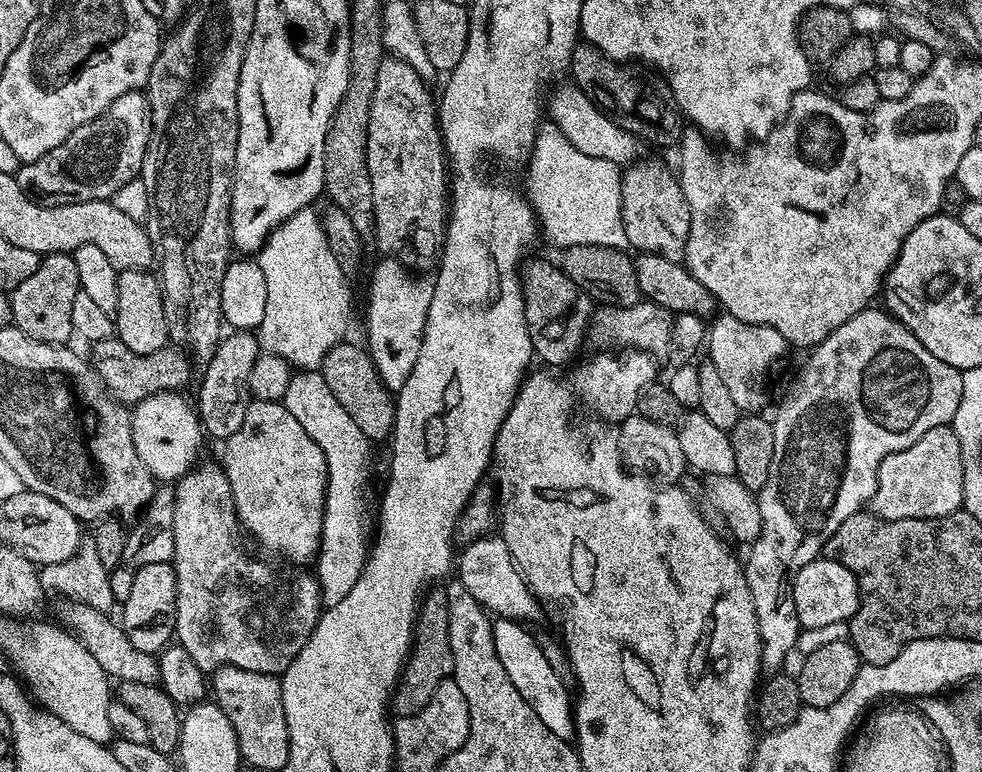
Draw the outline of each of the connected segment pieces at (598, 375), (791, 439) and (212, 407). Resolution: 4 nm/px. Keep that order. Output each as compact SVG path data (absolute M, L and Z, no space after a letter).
M604 350L593 358L589 364L584 364L570 379L570 387L578 397L579 403L589 408L589 413L595 414L605 422L619 422L633 415L638 406L638 394L646 390L646 386L657 383L657 357L650 352L624 350L619 354Z
M880 306L863 308L854 318L842 322L838 330L811 349L807 356L808 361L797 374L792 393L781 402L772 420L774 462L770 462L770 478L766 478L766 486L762 486L758 494L762 534L750 545L752 553L742 564L758 618L762 642L760 666L768 674L783 669L780 667L792 648L794 652L802 631L792 593L785 590L786 585L802 566L823 553L824 543L846 518L871 501L883 460L898 450L906 450L906 446L914 446L926 430L951 425L961 401L960 369L942 362L942 358L934 358L904 323Z
M232 330L221 339L214 358L210 358L210 362L203 365L204 377L200 380L200 393L197 394L196 400L194 396L194 407L200 418L201 428L211 439L213 436L217 442L226 441L242 426L250 403L250 369L254 367L261 351L260 341L252 332Z

